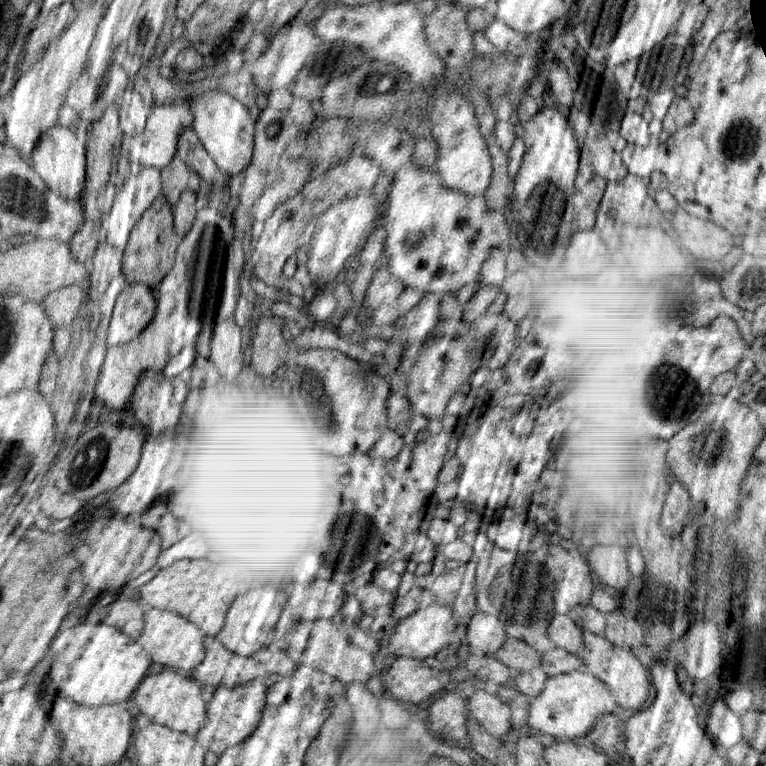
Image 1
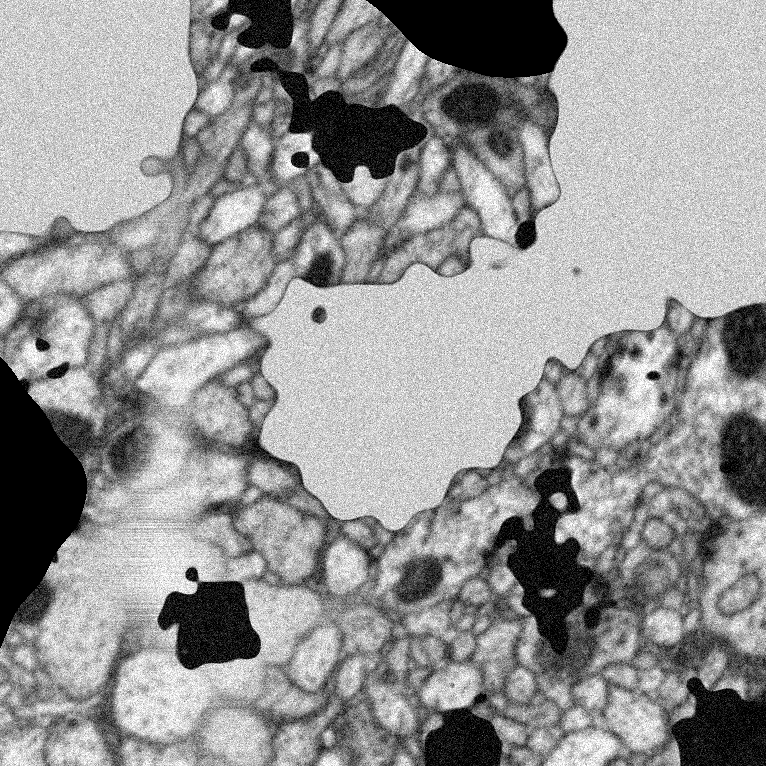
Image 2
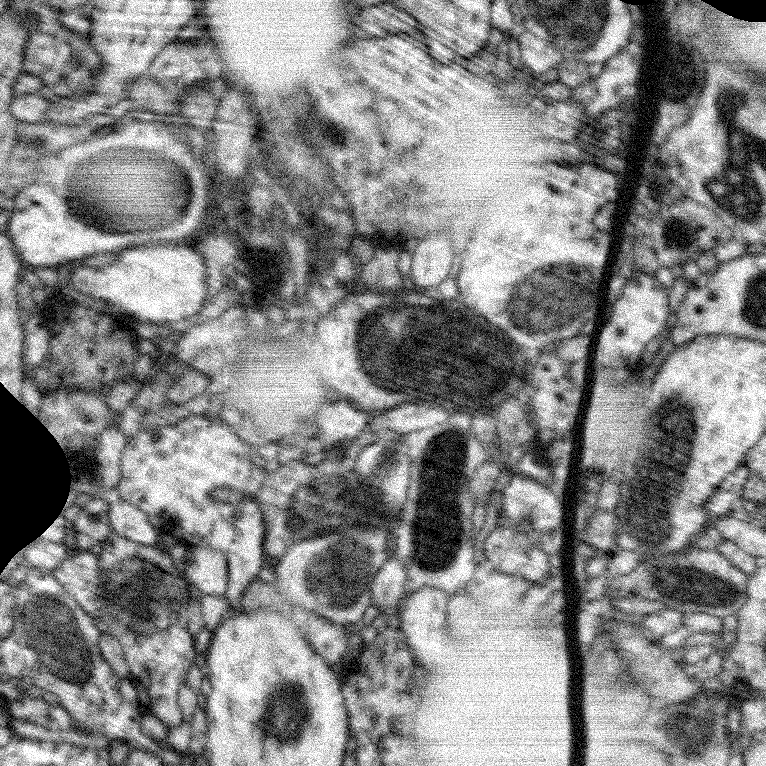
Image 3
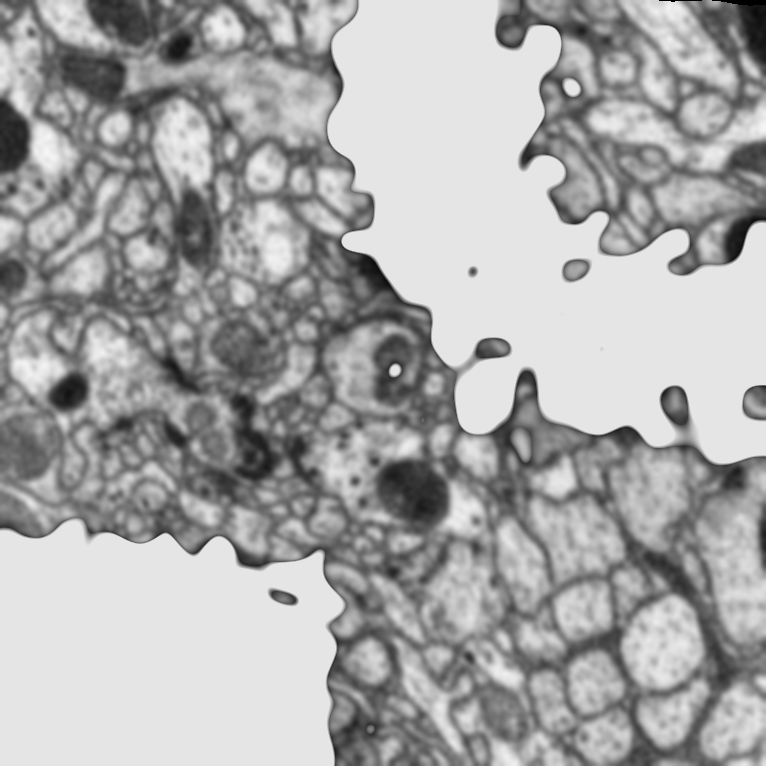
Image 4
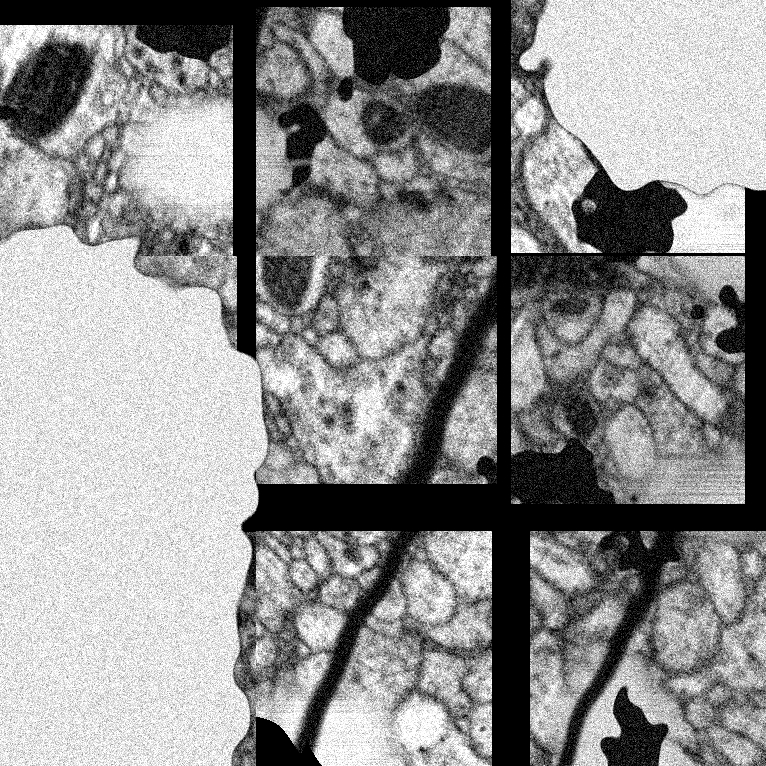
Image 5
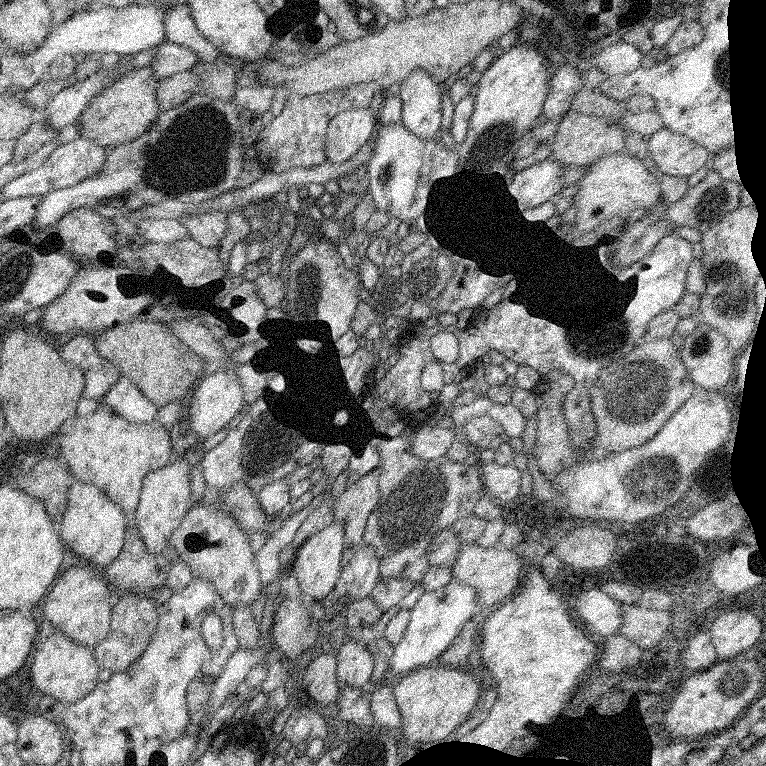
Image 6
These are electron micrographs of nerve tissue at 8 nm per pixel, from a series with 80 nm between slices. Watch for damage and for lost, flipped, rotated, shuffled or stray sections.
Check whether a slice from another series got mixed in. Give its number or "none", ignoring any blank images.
3

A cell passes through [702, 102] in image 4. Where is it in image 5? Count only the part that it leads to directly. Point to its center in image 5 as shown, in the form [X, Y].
[683, 634]

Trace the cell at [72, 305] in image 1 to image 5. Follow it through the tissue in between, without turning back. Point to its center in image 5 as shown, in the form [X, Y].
[740, 752]

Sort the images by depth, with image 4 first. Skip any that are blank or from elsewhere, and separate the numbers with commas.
4, 6, 1, 2, 5

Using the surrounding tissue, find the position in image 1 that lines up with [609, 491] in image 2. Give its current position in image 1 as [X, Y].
[523, 438]

